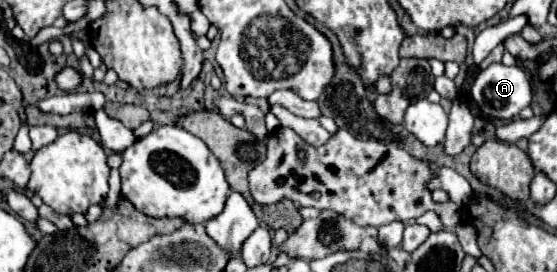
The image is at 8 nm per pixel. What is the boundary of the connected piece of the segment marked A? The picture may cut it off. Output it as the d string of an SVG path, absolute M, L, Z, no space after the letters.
M490 64L486 70L482 70L476 76L470 94L478 104L480 112L496 120L514 120L522 108L530 106L532 100L532 88L526 72L520 66L504 66L504 64Z

